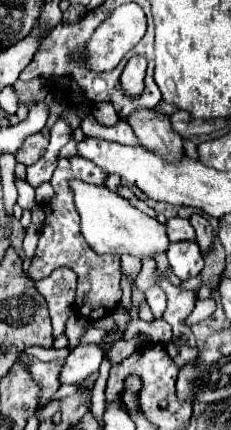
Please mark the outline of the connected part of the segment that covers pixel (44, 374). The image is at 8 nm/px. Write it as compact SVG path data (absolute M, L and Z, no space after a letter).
M19 354L21 360L31 360L31 372L35 376L35 380L39 380L39 384L43 384L43 400L41 406L45 406L51 396L57 392L57 384L59 384L59 368L63 366L63 360L53 360L53 362L39 362L33 356L27 354Z

